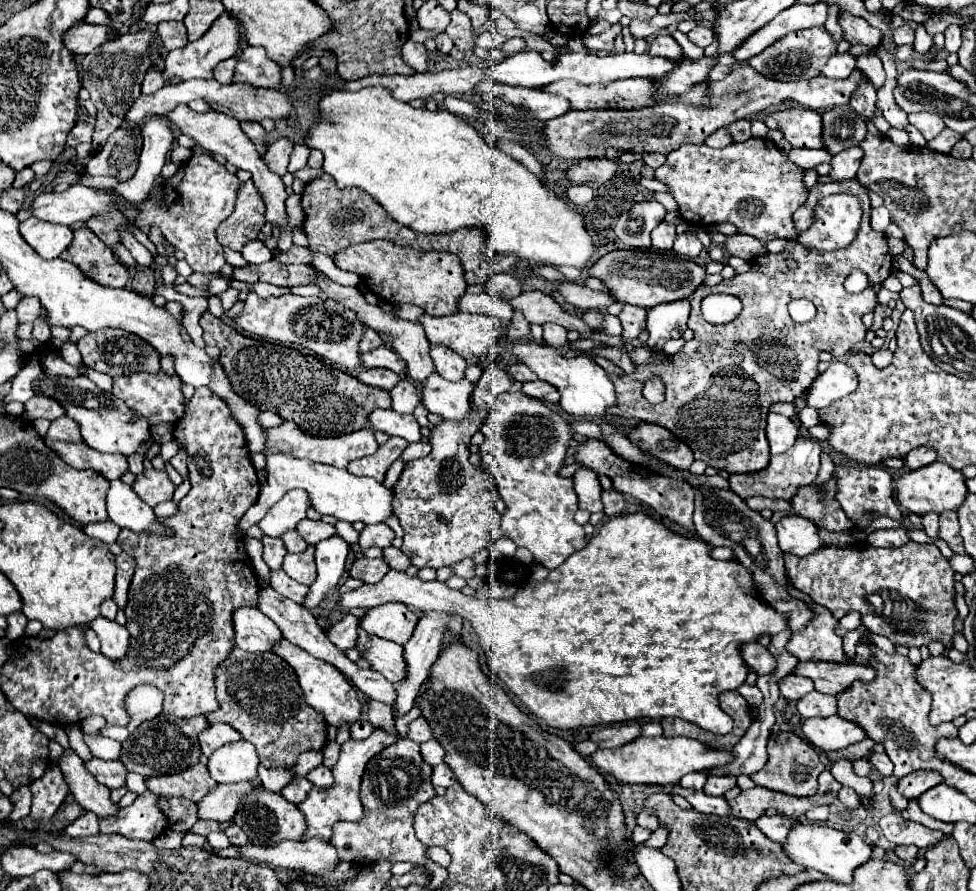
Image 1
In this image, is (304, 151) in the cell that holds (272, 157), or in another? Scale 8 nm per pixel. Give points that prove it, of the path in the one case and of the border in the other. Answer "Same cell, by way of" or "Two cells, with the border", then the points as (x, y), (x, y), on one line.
Two cells, with the border (287, 171), (289, 160), (293, 152), (293, 148), (295, 147), (295, 144)

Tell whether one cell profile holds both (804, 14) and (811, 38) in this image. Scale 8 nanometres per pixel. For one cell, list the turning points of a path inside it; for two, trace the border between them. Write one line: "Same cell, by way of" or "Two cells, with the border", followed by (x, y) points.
Two cells, with the border (748, 62), (752, 57), (764, 52), (764, 49), (767, 49), (774, 41), (779, 41), (788, 33), (824, 26)

